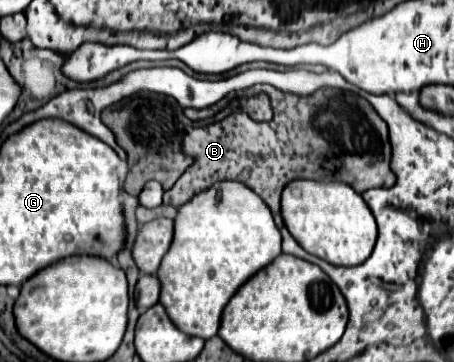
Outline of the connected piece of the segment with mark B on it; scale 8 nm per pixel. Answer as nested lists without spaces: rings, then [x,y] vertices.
[[[252,86],[242,92],[266,92],[272,102],[274,118],[270,122],[256,122],[250,116],[236,112],[222,122],[204,128],[188,126],[184,132],[182,152],[194,158],[194,164],[168,192],[164,192],[164,204],[182,206],[194,194],[206,190],[218,180],[240,180],[268,204],[276,226],[282,228],[280,194],[292,180],[346,182],[358,194],[370,188],[390,188],[392,170],[388,126],[362,96],[334,88],[318,90],[306,98],[284,94],[274,86]]]

